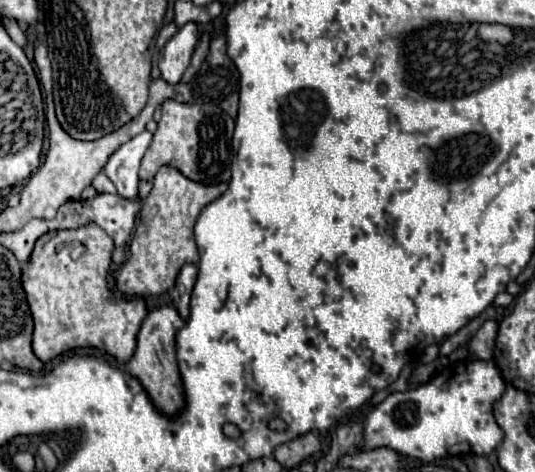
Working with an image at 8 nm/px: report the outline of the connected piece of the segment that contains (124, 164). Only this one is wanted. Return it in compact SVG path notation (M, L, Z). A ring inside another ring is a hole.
M149 131L139 133L137 137L121 145L103 167L103 173L113 181L117 193L125 199L137 197L137 187L139 187L137 171L147 147L151 145L151 137L153 135Z

